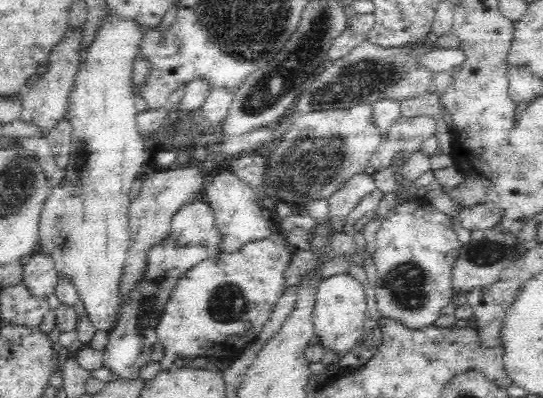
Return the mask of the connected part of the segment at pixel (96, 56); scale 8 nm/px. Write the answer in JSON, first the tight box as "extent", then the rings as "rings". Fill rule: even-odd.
{"extent":[35,17,145,336],"rings":[[[108,17],[106,27],[97,35],[95,43],[93,43],[93,47],[91,47],[91,51],[89,51],[89,57],[87,57],[87,61],[85,61],[85,67],[83,67],[83,69],[78,69],[68,97],[67,115],[71,123],[69,159],[67,159],[67,165],[65,165],[65,169],[62,171],[62,176],[59,178],[59,181],[51,186],[50,192],[42,201],[42,210],[40,211],[38,223],[38,240],[35,247],[35,254],[50,260],[57,281],[63,281],[64,279],[66,283],[74,287],[74,291],[77,292],[78,299],[81,300],[81,305],[84,307],[86,318],[94,331],[105,333],[105,335],[108,336],[117,324],[118,311],[120,308],[122,267],[128,244],[128,209],[131,203],[131,197],[129,197],[129,195],[131,195],[131,185],[133,185],[133,182],[139,175],[139,171],[141,171],[141,167],[143,167],[145,163],[145,139],[139,133],[135,119],[138,111],[135,109],[134,97],[130,94],[128,88],[130,59],[133,57],[134,51],[139,48],[140,37],[143,32],[144,30],[137,28],[135,25],[120,22],[119,18],[113,22],[109,22]]]}

